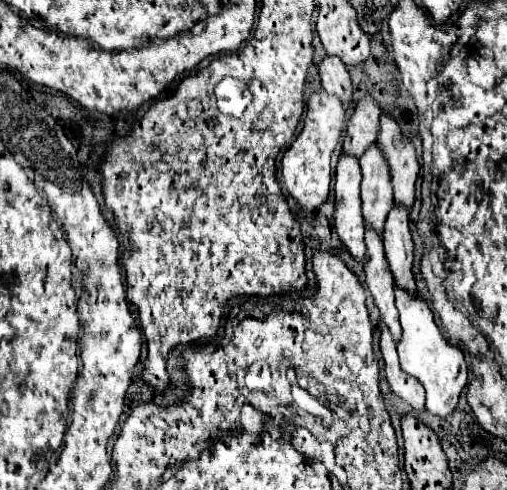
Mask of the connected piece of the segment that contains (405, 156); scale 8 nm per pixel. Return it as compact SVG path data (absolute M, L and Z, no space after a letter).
M380 115L380 139L378 139L384 157L390 165L392 185L394 185L394 199L404 207L412 209L414 191L416 191L416 177L420 171L420 163L416 159L414 145L406 139L400 131L400 125L388 115Z

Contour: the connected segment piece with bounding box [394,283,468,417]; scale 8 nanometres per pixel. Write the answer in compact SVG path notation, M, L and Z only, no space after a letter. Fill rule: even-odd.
M394 283L394 295L396 295L396 307L400 311L400 325L402 325L402 337L398 343L400 365L408 375L416 377L424 385L426 409L434 415L446 417L458 405L458 397L460 397L462 389L466 387L468 367L466 367L464 353L460 347L452 345L440 333L428 303L420 295L416 295L416 299L412 299L412 295L404 295L404 291L400 291L400 287L396 287L396 283Z

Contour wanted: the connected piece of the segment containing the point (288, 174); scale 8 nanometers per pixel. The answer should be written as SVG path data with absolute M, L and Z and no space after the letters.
M326 91L310 93L306 101L304 127L282 157L282 177L288 193L308 209L320 207L328 199L330 191L330 155L336 149L340 135L346 127L346 113L336 99L336 95L326 95Z

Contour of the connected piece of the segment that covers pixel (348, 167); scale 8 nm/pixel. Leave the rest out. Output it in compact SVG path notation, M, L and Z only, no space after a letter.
M340 155L336 165L336 211L334 227L354 259L362 261L366 255L364 245L364 219L360 215L360 163L352 155Z

